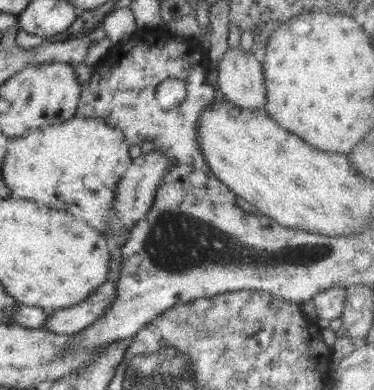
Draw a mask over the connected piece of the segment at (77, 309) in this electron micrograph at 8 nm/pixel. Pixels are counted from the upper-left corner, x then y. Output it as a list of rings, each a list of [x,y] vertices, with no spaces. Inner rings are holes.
[[[112,280],[102,282],[102,285],[89,293],[89,296],[86,296],[80,303],[53,310],[51,314],[48,314],[42,328],[60,335],[81,332],[105,312],[115,298],[116,286]]]

